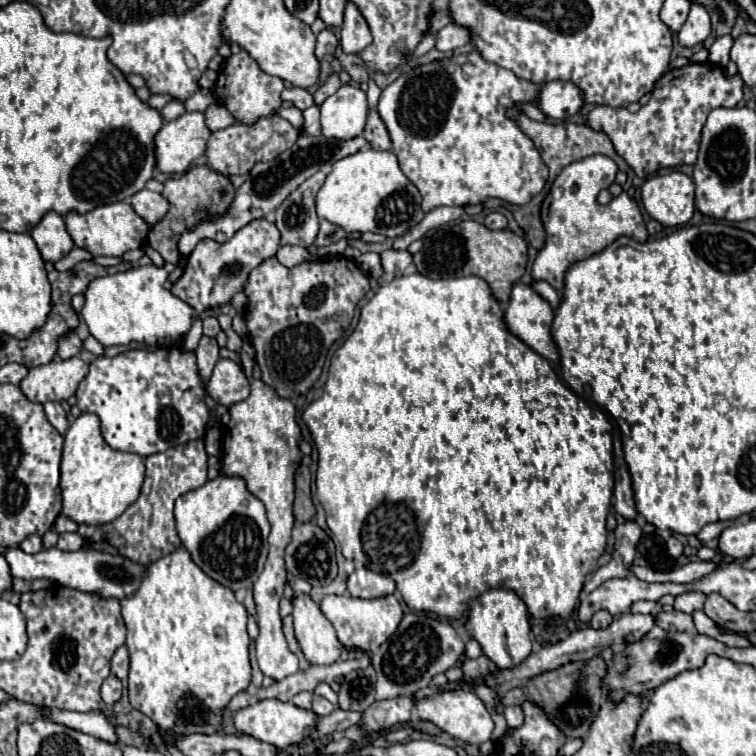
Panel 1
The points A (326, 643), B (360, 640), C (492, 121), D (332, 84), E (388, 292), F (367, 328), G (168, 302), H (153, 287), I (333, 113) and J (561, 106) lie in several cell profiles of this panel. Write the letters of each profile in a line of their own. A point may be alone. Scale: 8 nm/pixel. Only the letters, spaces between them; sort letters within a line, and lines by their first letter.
A
B
C
D
E F
G H
I
J

